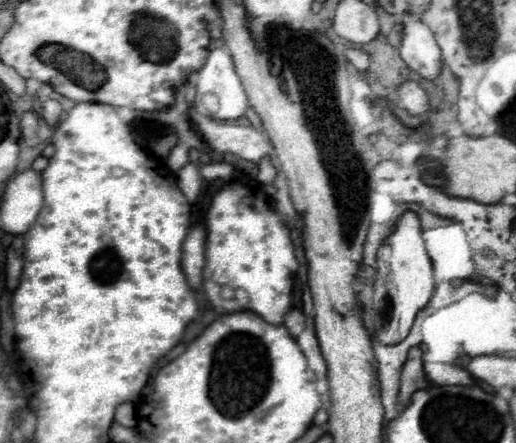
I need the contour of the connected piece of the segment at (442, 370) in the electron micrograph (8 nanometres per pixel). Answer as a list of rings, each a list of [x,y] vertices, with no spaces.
[[[424,362],[424,372],[438,386],[474,384],[472,376],[458,364],[430,364],[430,362]]]

